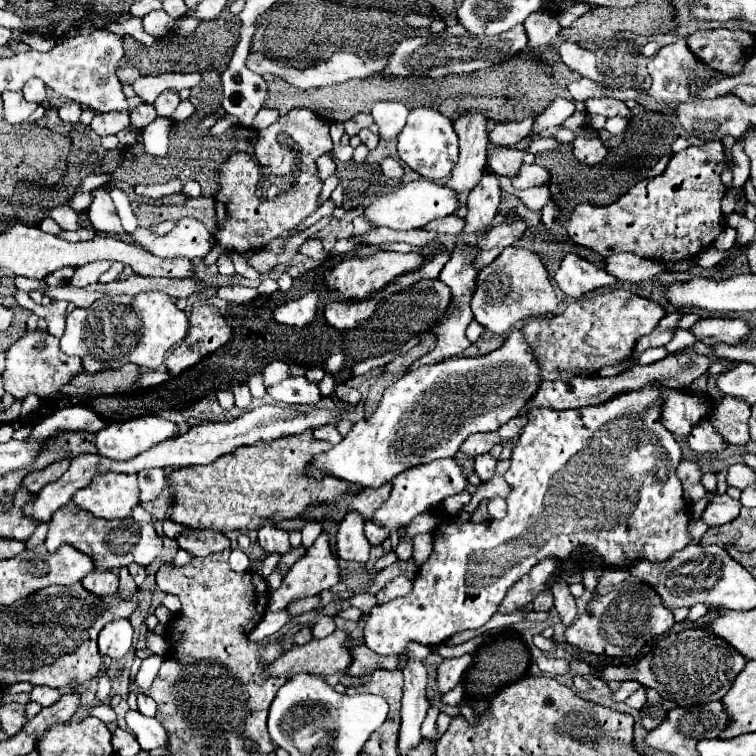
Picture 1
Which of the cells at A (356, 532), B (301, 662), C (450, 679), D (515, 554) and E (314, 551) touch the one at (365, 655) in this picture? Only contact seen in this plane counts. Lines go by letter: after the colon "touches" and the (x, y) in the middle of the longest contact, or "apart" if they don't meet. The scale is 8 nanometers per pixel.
A: apart
B: touches (351, 658)
C: apart
D: touches (379, 652)
E: apart

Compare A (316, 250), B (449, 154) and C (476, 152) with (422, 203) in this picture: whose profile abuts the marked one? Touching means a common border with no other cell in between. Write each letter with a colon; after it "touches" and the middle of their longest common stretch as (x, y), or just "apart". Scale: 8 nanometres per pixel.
A: apart
B: touches (435, 180)
C: touches (450, 188)

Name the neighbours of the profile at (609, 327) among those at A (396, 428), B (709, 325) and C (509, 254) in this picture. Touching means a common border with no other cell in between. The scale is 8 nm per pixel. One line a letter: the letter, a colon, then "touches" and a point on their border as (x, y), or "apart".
A: touches (531, 353)
B: apart
C: touches (538, 316)

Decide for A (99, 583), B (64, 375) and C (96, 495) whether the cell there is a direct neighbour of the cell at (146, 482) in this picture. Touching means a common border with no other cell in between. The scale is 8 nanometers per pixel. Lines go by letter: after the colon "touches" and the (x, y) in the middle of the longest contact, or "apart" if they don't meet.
A: apart
B: apart
C: touches (138, 487)

